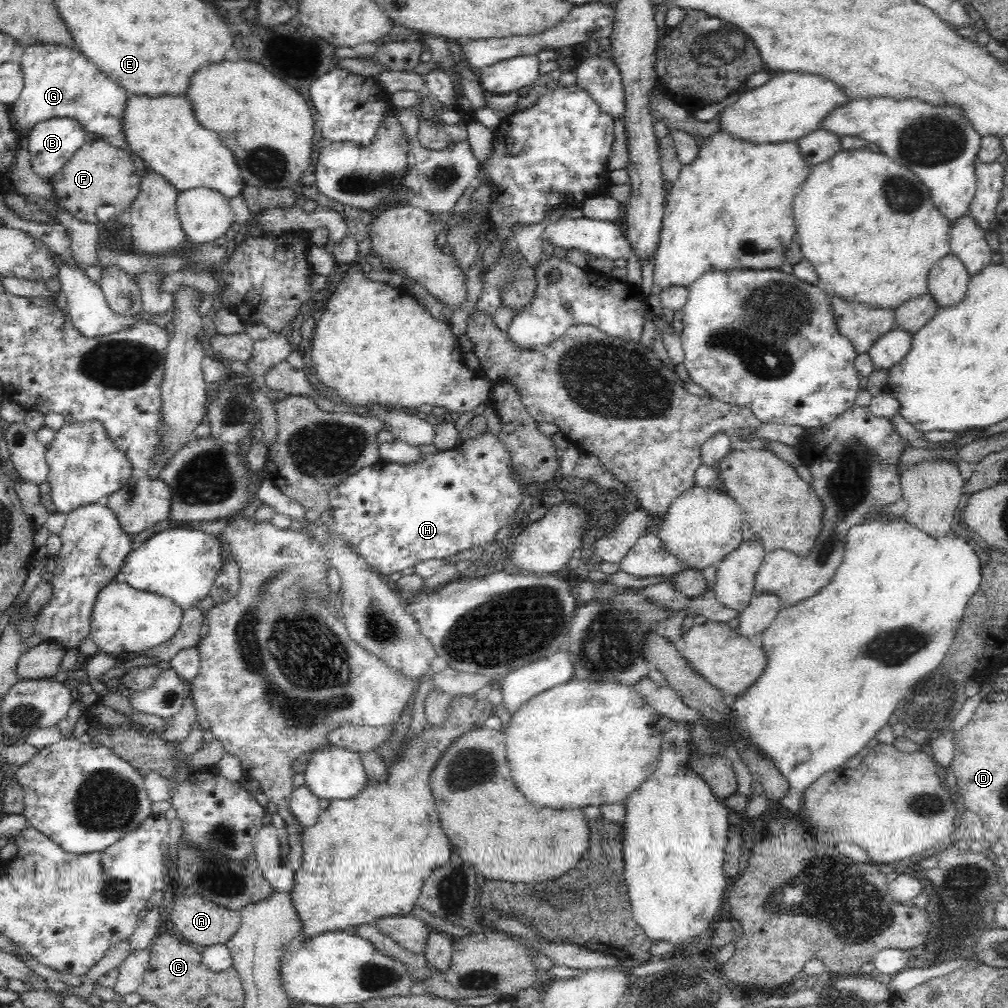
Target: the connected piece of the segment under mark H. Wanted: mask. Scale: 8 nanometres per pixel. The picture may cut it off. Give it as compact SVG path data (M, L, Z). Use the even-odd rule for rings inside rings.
M484 431L478 438L465 438L461 445L462 448L451 448L448 452L421 456L413 465L380 460L350 475L329 492L332 519L328 529L383 575L400 574L426 560L443 560L474 545L485 549L486 544L494 540L496 530L512 522L514 512L522 502L522 494L510 478L509 451L494 434Z

